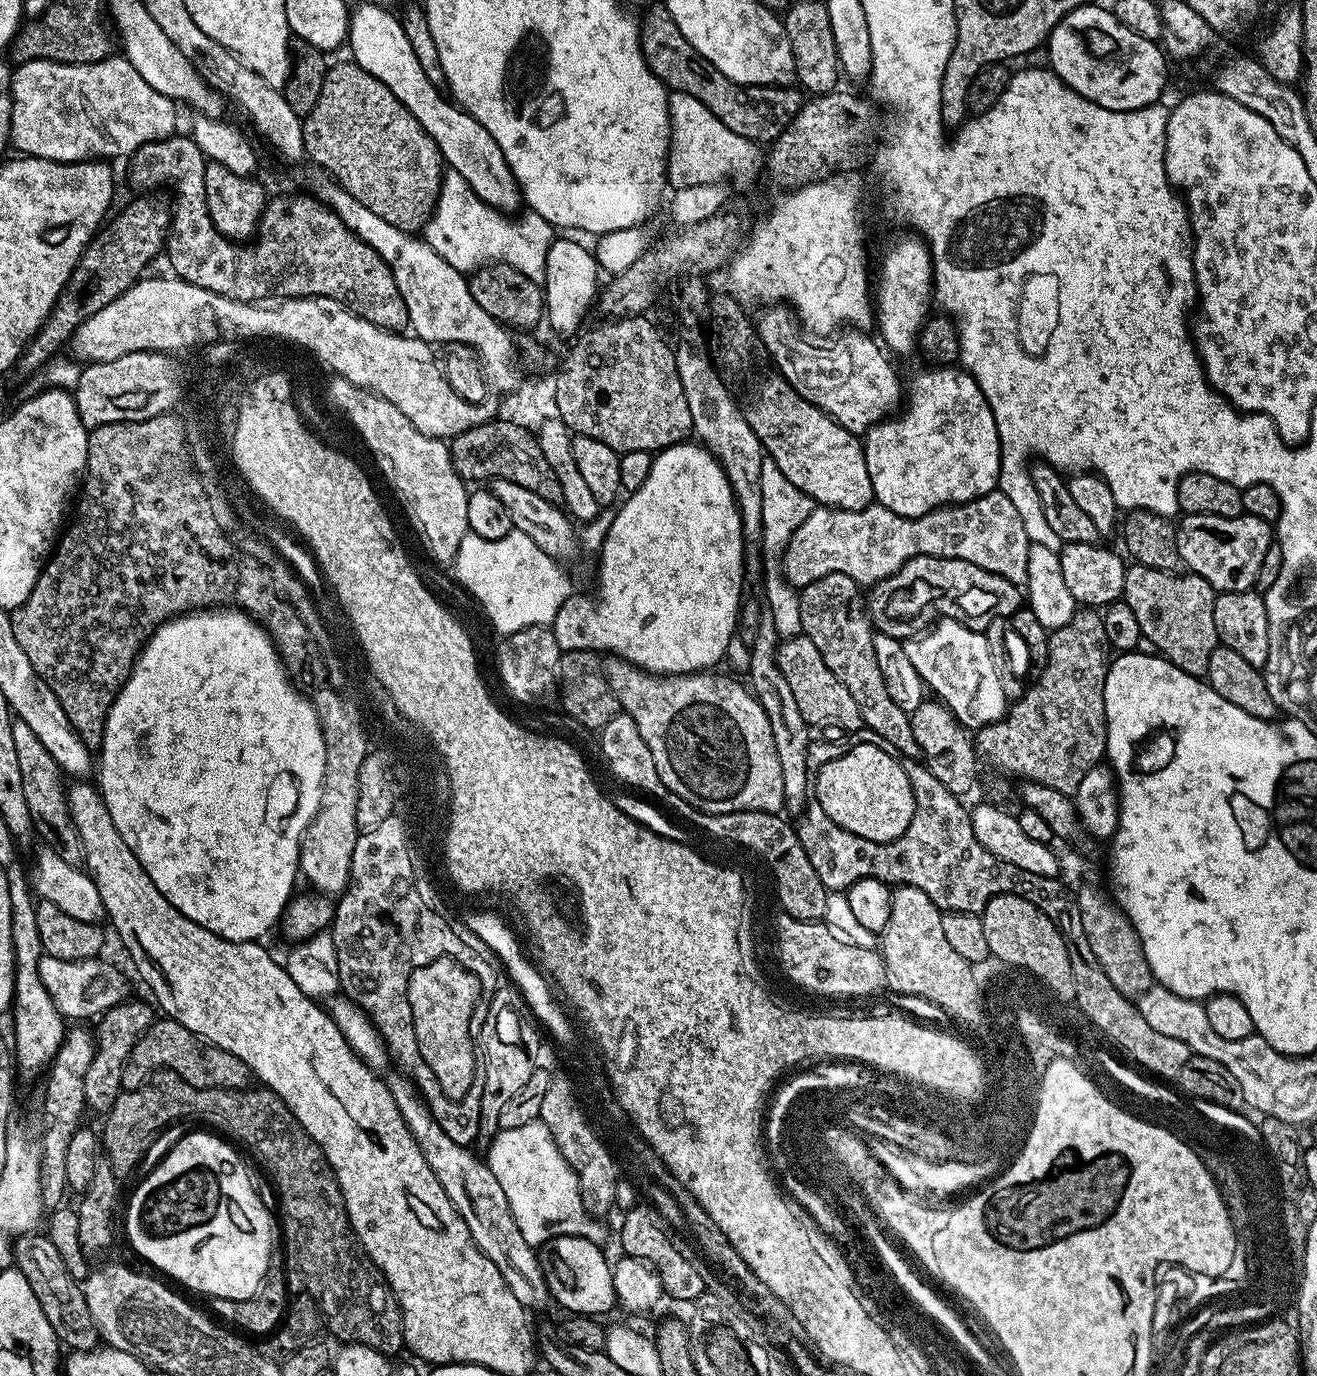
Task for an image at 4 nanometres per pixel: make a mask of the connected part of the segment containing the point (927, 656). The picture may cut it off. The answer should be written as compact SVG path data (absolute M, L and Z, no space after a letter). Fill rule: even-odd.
M941 618L920 635L903 641L903 646L906 650L906 658L910 658L914 670L918 670L918 674L923 678L925 689L941 704L946 705L955 714L956 721L963 724L965 728L979 730L1004 718L1010 700L1004 697L1006 689L999 681L999 671L995 669L998 660L984 632L976 632L973 628L967 628L960 620Z

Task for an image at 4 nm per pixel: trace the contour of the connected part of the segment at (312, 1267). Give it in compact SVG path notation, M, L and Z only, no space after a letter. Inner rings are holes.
M161 1070L152 1073L142 1086L121 1091L120 1097L116 1099L114 1106L108 1109L103 1120L102 1152L108 1157L110 1166L118 1178L130 1175L135 1170L136 1163L143 1158L144 1151L159 1138L160 1131L178 1123L179 1120L193 1120L196 1123L193 1125L215 1130L239 1145L245 1153L248 1151L264 1167L265 1174L280 1191L278 1228L279 1231L280 1228L284 1231L282 1251L290 1261L291 1267L293 1264L300 1271L300 1276L304 1279L303 1291L311 1296L322 1317L323 1327L325 1324L329 1334L337 1336L344 1344L370 1346L389 1358L395 1357L395 1352L404 1348L404 1323L400 1317L400 1304L392 1293L388 1279L364 1253L363 1246L352 1232L342 1190L338 1188L338 1178L318 1142L314 1142L314 1138L306 1134L298 1118L294 1118L294 1114L288 1109L286 1102L278 1098L278 1094L263 1086L242 1089L195 1088L177 1072Z

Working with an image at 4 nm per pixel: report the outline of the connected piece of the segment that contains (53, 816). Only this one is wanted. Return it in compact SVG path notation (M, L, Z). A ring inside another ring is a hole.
M13 719L14 751L18 753L18 767L22 773L22 794L26 794L26 806L30 806L32 827L37 837L45 840L47 847L62 858L62 862L70 862L77 866L85 863L84 847L80 841L78 830L68 810L68 793L63 784L60 768L54 762L50 750L38 742L38 734L26 726L26 722Z

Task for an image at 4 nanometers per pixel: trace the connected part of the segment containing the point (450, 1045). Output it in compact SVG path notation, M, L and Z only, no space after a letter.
M449 955L416 968L408 979L408 1001L418 1050L426 1065L434 1070L442 1094L451 1100L462 1100L478 1074L478 1048L470 1030L470 1016L480 996L479 978Z

